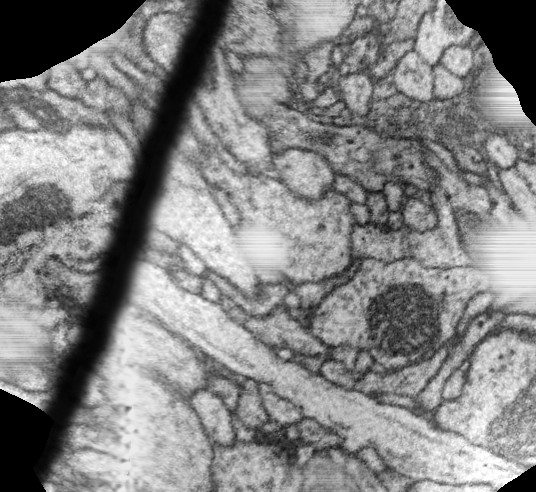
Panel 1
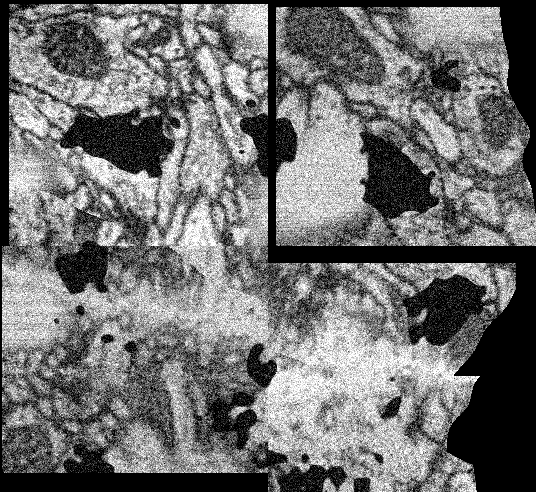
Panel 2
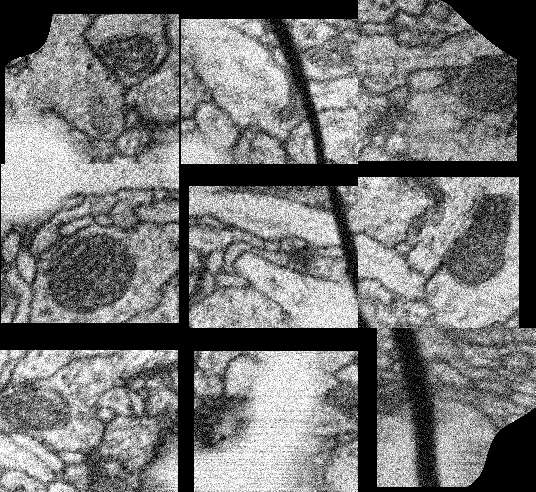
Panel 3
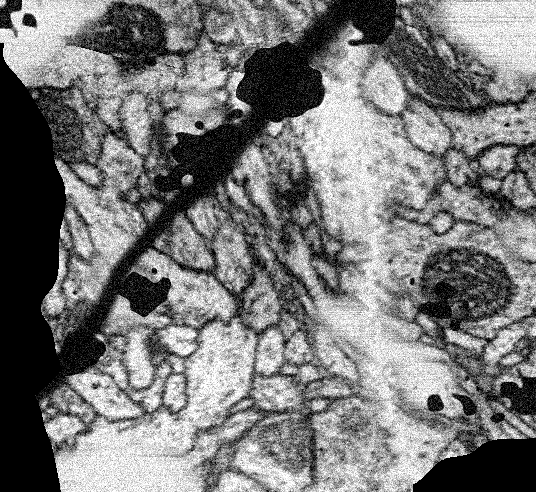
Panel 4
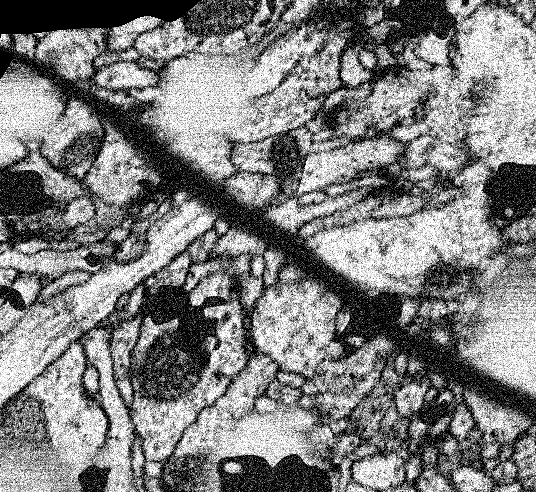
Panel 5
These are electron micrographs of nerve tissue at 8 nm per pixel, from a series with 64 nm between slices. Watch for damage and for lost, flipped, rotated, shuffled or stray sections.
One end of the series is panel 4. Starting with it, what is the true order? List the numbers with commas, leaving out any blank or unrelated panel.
4, 3, 1, 5, 2

